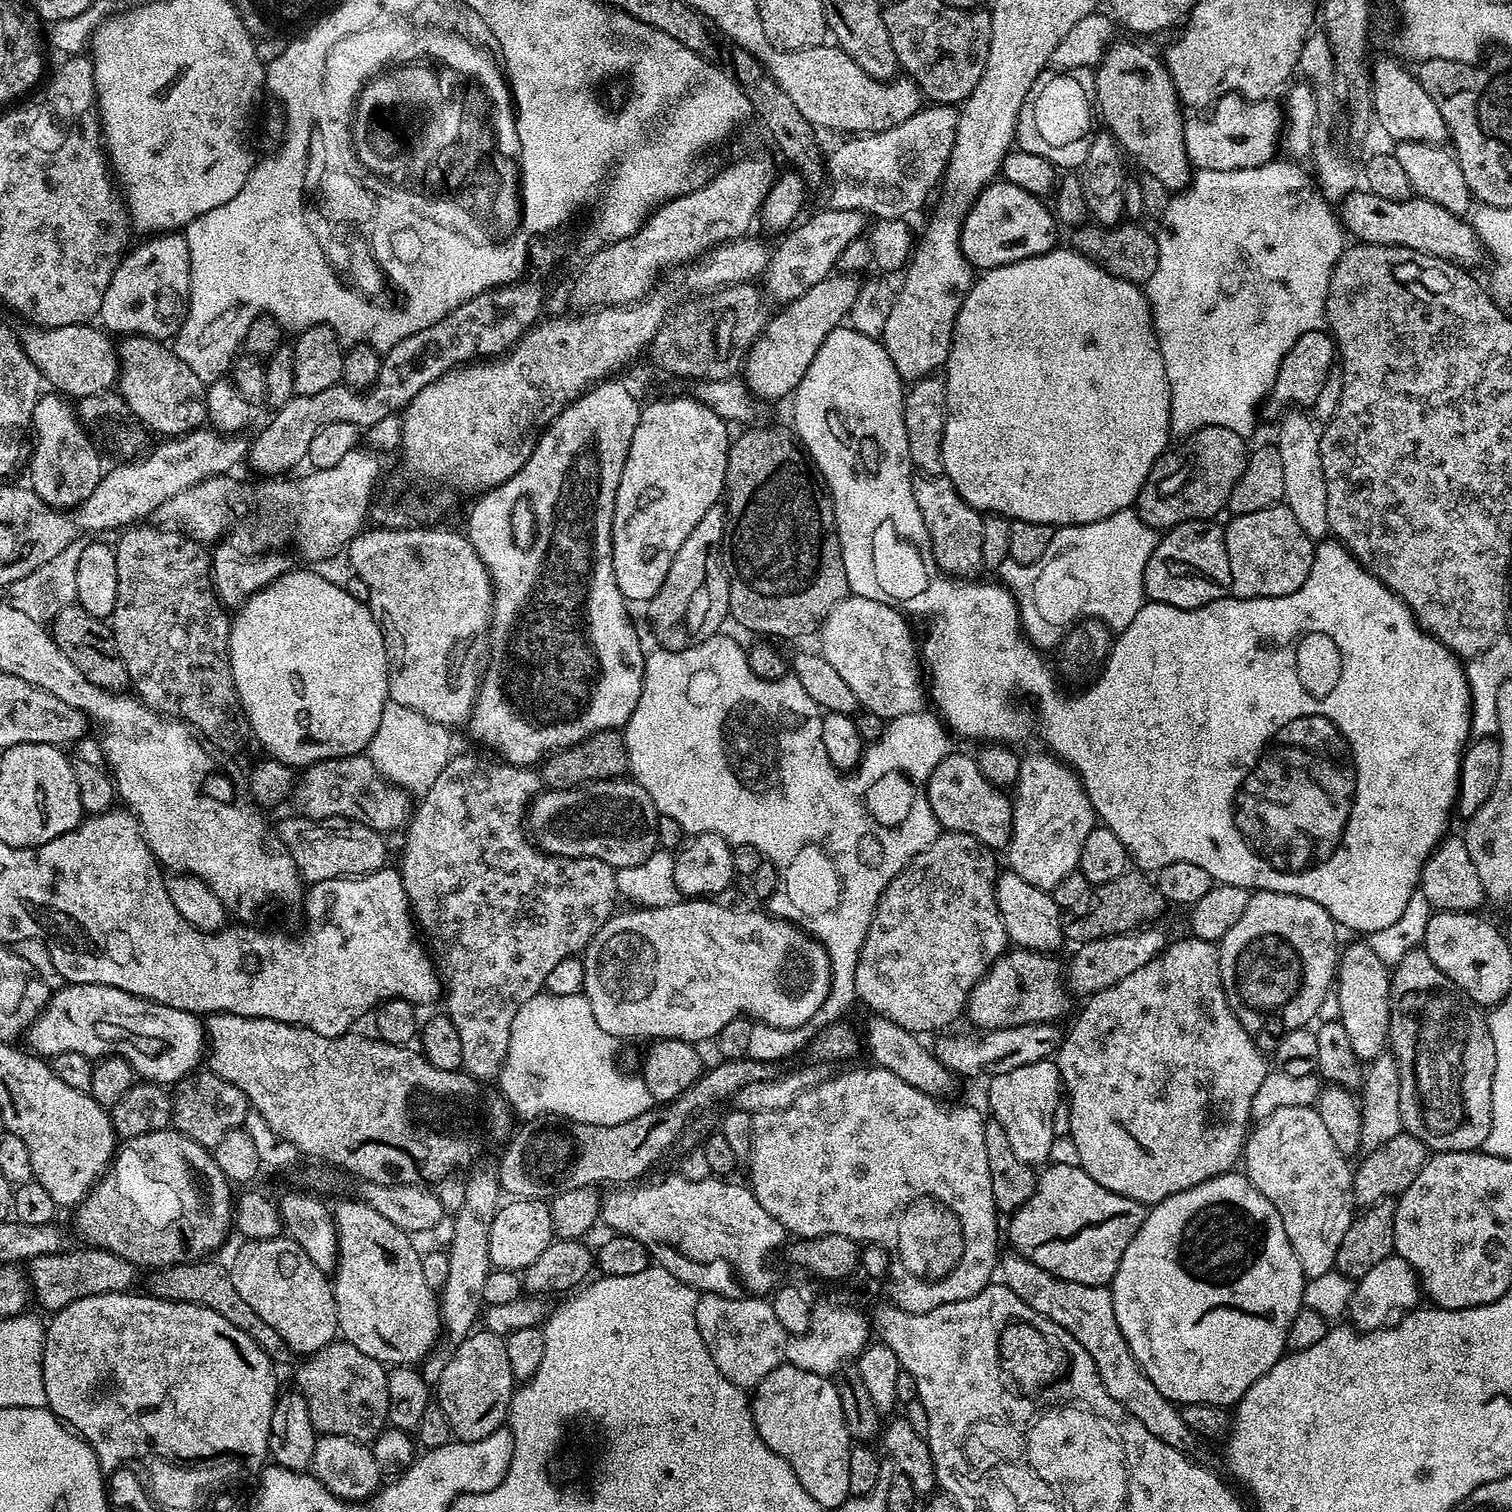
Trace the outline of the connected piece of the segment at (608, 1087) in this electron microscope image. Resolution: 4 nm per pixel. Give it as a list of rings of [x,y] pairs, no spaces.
[[[542,991],[518,1014],[514,1014],[514,1026],[510,1028],[510,1046],[504,1059],[504,1071],[499,1077],[499,1091],[520,1118],[563,1118],[574,1122],[586,1122],[594,1126],[614,1126],[638,1118],[654,1107],[650,1090],[646,1090],[643,1075],[627,1076],[616,1065],[617,1037],[606,1034],[598,1022],[594,1022],[594,1010],[584,995],[560,997]]]

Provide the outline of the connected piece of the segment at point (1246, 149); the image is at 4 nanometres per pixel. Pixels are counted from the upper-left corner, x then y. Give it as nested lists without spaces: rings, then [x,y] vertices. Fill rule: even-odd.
[[[1229,94],[1212,105],[1205,120],[1189,119],[1184,125],[1184,141],[1188,163],[1193,169],[1238,170],[1261,168],[1277,155],[1282,133],[1286,128],[1286,116],[1275,104],[1275,99],[1247,100],[1239,94]]]

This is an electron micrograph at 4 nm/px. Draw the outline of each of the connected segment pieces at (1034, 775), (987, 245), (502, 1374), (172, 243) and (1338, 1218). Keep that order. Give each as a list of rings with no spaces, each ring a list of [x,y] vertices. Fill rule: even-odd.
[[[1025,755],[1021,759],[1020,778],[1014,785],[1012,832],[1008,836],[1006,855],[1007,867],[1018,878],[1051,892],[1066,874],[1079,869],[1082,846],[1090,830],[1098,826],[1098,817],[1079,776],[1055,756],[1043,755]]]
[[[1003,178],[997,179],[981,190],[978,198],[972,204],[972,209],[966,214],[960,231],[960,249],[973,269],[987,270],[1003,264],[1013,264],[1026,258],[1041,256],[1042,253],[1051,252],[1053,248],[1057,247],[1058,221],[1053,209],[1049,205],[1047,208],[1044,204],[1047,203],[1041,197],[1030,194],[1026,190],[1022,190],[1022,186],[1014,186],[1009,180]]]
[[[476,1330],[464,1337],[451,1349],[452,1357],[447,1357],[439,1380],[434,1384],[434,1396],[440,1408],[450,1422],[453,1437],[460,1442],[478,1442],[494,1430],[505,1427],[508,1418],[508,1406],[512,1402],[514,1383],[512,1384],[512,1356],[508,1353],[505,1337],[495,1336],[487,1330]]]
[[[179,231],[156,234],[145,240],[148,240],[145,244],[133,247],[121,260],[118,270],[114,270],[98,320],[109,333],[150,336],[164,342],[175,337],[188,312],[190,250]]]
[[[1286,1106],[1259,1121],[1244,1142],[1242,1168],[1248,1181],[1278,1210],[1305,1277],[1333,1271],[1338,1246],[1342,1246],[1342,1237],[1354,1219],[1354,1168],[1330,1138],[1318,1108]]]

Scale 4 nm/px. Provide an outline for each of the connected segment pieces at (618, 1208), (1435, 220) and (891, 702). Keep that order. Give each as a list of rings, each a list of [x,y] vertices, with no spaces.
[[[679,1174],[668,1176],[665,1180],[656,1180],[653,1184],[644,1184],[648,1182],[640,1182],[635,1186],[620,1186],[603,1197],[599,1219],[613,1233],[621,1236],[629,1236],[637,1239],[638,1242],[647,1248],[649,1255],[654,1258],[658,1255],[660,1244],[670,1244],[674,1246],[674,1242],[684,1236],[684,1246],[686,1252],[694,1258],[714,1258],[714,1256],[726,1256],[726,1250],[730,1254],[730,1258],[738,1260],[748,1256],[750,1268],[756,1268],[756,1260],[761,1256],[764,1260],[771,1257],[771,1252],[776,1252],[780,1247],[785,1247],[784,1239],[786,1233],[783,1226],[774,1218],[770,1218],[770,1214],[766,1214],[766,1210],[762,1206],[762,1202],[758,1202],[758,1198],[752,1192],[751,1187],[740,1184],[731,1184],[728,1178],[709,1178],[706,1180],[691,1180]]]
[[[1367,190],[1355,192],[1349,191],[1343,197],[1344,212],[1342,211],[1342,224],[1349,233],[1356,235],[1355,239],[1361,244],[1385,244],[1386,246],[1406,246],[1412,250],[1425,252],[1431,256],[1437,256],[1443,260],[1451,260],[1461,266],[1473,266],[1486,256],[1482,247],[1480,235],[1475,228],[1463,216],[1450,214],[1446,206],[1438,206],[1438,202],[1413,198],[1411,200],[1391,200],[1390,198],[1378,198],[1378,194]]]
[[[850,594],[841,604],[834,606],[834,610],[830,610],[818,632],[819,651],[826,658],[826,662],[830,662],[834,670],[838,670],[842,682],[850,686],[857,705],[881,716],[881,721],[884,722],[893,720],[895,716],[921,711],[926,704],[926,688],[925,685],[924,688],[920,685],[922,660],[918,655],[918,644],[917,641],[916,644],[912,641],[912,628],[904,621],[905,613],[899,607],[896,608],[891,608],[888,602],[880,598],[871,600]]]

